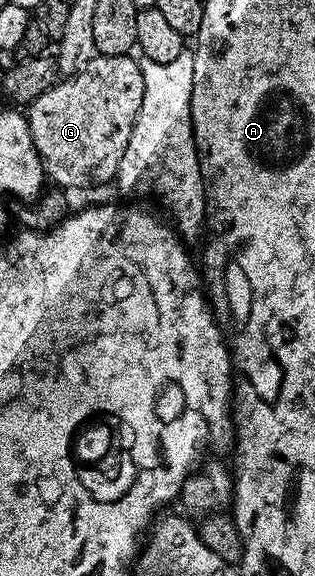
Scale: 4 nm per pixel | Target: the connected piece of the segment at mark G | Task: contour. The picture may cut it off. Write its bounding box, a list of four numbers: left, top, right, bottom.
[25,55,145,191]

